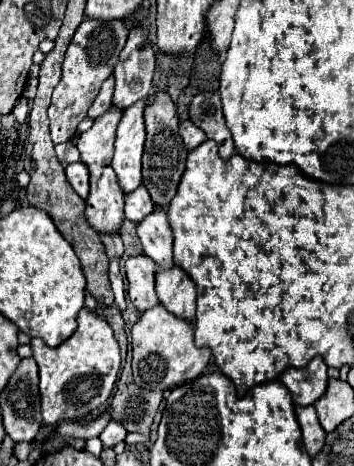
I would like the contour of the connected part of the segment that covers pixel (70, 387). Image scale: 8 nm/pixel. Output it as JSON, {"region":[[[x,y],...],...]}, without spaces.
{"region":[[[87,307],[79,311],[77,331],[59,347],[47,347],[41,339],[31,341],[33,359],[39,365],[39,391],[41,391],[41,415],[43,423],[59,421],[83,421],[91,409],[103,407],[109,399],[119,373],[119,345],[113,337],[113,329],[105,319],[91,313]]]}

